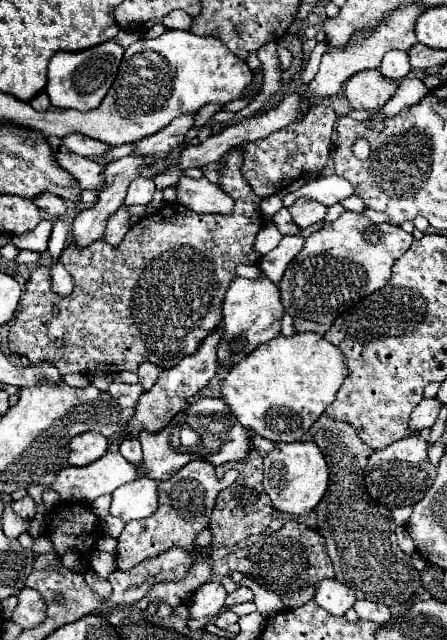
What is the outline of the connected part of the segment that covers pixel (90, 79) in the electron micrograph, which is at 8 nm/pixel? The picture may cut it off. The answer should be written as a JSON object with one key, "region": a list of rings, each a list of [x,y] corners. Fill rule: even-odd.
{"region":[[[108,40],[104,44],[80,52],[56,52],[48,64],[48,84],[44,88],[46,94],[50,96],[52,106],[62,110],[76,108],[80,112],[98,108],[116,78],[122,54],[124,48],[116,40]]]}

